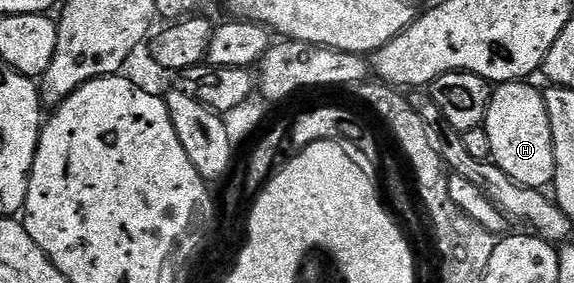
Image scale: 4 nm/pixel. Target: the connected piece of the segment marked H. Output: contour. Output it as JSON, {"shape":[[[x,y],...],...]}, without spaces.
{"shape":[[[512,82],[498,85],[491,93],[485,127],[489,134],[491,159],[497,166],[501,166],[501,170],[505,170],[505,174],[509,174],[509,178],[513,178],[516,184],[526,188],[543,190],[554,181],[553,138],[549,126],[549,114],[545,110],[543,92],[540,89],[535,89],[531,82]]]}

